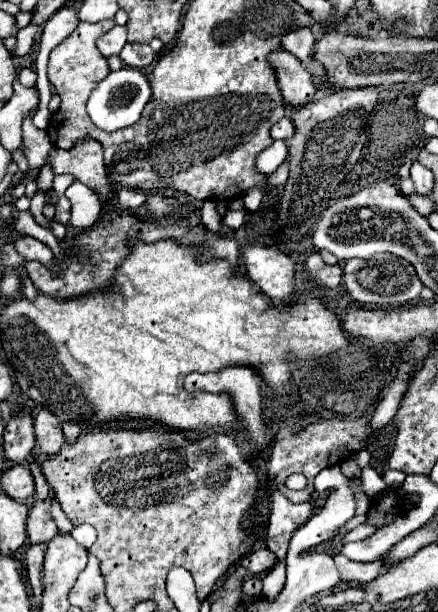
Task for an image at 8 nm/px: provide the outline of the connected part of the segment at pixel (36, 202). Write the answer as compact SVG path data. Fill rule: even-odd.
M38 191L32 198L30 203L30 212L33 214L36 222L41 226L50 230L50 222L43 213L43 207L45 206L45 193Z

